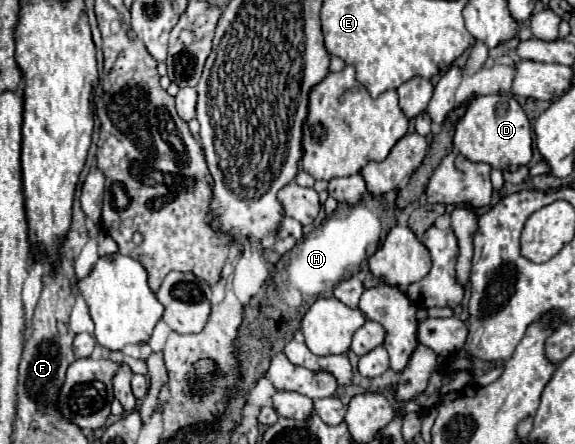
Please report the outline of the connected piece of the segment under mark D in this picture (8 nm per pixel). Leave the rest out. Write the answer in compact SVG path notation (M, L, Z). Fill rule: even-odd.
M510 94L470 96L466 112L456 124L454 148L472 162L486 162L498 170L516 170L520 164L528 164L532 158L530 122L522 106Z

